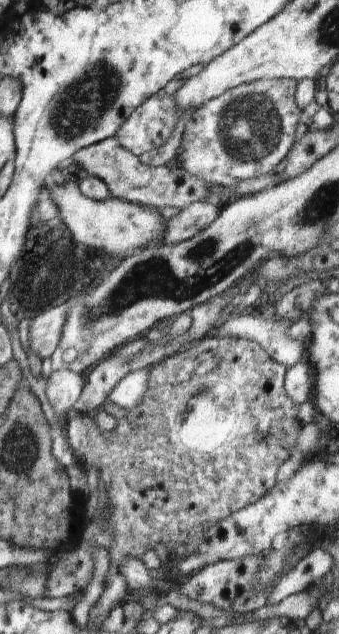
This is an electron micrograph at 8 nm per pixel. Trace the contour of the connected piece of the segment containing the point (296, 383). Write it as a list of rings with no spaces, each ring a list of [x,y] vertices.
[[[306,360],[287,367],[283,386],[287,396],[297,406],[312,397],[312,393],[314,393],[314,375]]]

